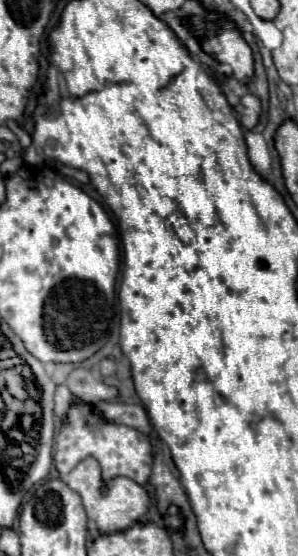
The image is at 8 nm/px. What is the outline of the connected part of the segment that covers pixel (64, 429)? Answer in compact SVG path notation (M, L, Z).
M73 404L71 410L67 412L67 418L63 420L63 426L61 426L57 438L55 438L53 462L55 462L55 468L59 474L67 474L87 456L91 456L99 462L105 484L107 484L107 480L111 480L115 476L127 476L139 484L149 482L151 464L153 464L149 438L135 428L105 420L103 414L99 414L91 404Z

